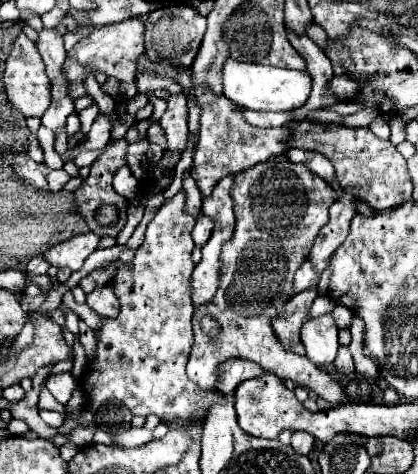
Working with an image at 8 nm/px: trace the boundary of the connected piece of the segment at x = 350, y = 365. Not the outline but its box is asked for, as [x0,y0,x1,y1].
[334,346,354,376]

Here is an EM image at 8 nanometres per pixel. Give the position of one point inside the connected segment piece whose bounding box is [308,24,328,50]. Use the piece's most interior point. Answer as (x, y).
(316, 34)

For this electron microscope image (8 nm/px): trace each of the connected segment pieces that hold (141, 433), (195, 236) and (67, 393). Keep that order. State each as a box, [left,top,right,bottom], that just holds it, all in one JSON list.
[[114,426,154,448],[192,216,214,248],[46,372,76,404]]

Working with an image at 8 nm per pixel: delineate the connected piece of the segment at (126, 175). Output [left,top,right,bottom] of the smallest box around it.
[114,166,138,202]

